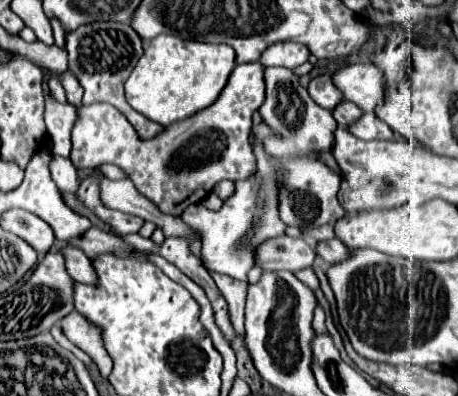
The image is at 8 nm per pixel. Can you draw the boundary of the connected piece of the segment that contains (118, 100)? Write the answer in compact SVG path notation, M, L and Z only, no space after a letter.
M121 22L83 24L81 28L65 34L65 48L69 52L69 70L79 78L81 86L85 88L85 94L83 94L85 106L95 102L113 104L117 110L121 110L127 116L127 120L133 124L133 128L143 140L149 140L165 130L165 126L153 124L153 120L147 120L145 116L141 116L125 100L123 84L133 72L137 60L143 56L143 40L141 36L137 36L131 24L121 24Z

